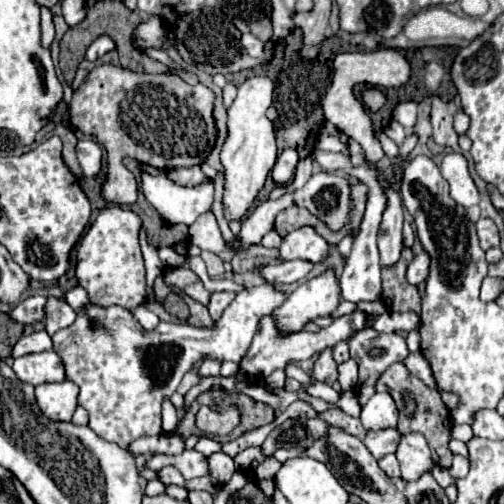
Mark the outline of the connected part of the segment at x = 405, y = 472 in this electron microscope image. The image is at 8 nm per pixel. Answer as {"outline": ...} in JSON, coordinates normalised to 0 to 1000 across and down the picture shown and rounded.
{"outline":[[[829,857],[794,865],[790,889],[786,889],[786,909],[798,925],[798,948],[802,952],[825,952],[841,937],[857,933],[857,925],[861,925],[849,877]]]}

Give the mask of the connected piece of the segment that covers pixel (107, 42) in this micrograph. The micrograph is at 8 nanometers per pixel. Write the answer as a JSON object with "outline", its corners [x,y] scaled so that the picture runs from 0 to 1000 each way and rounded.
{"outline":[[[198,71],[198,75],[190,75],[190,79],[179,87],[179,95],[175,95],[175,103],[171,103],[171,119],[194,119],[198,111],[206,111],[206,107],[218,103],[218,99],[226,99],[222,75],[218,75],[218,71]]]}

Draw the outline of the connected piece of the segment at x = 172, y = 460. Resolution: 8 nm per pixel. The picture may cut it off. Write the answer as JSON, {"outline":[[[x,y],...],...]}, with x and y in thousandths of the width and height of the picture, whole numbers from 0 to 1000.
{"outline":[[[365,893],[357,905],[310,901],[310,905],[294,909],[290,925],[302,933],[317,933],[325,925],[349,925],[369,952],[413,940],[413,913],[409,913],[409,905],[401,905],[389,893]]]}

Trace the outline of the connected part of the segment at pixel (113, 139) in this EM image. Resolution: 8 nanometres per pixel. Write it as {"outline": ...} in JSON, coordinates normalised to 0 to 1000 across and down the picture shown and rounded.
{"outline":[[[202,127],[187,135],[167,167],[147,183],[139,202],[139,246],[167,266],[187,266],[187,274],[206,286],[222,306],[258,310],[274,321],[298,325],[306,333],[357,333],[401,325],[429,278],[429,250],[421,234],[425,187],[417,175],[389,167],[369,167],[349,147],[270,147],[222,127]]]}

